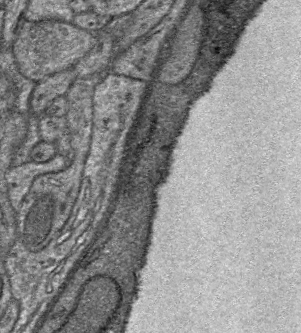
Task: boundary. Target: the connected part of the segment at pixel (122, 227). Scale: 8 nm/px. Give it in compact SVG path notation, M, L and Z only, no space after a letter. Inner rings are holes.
M202 39L198 51L198 61L189 61L189 59L164 59L161 67L163 67L165 71L169 71L169 73L185 73L185 75L189 74L189 76L181 76L177 83L171 84L162 84L162 82L157 80L152 88L143 94L133 124L126 136L118 176L107 212L100 222L91 242L68 274L59 293L66 294L67 301L93 301L91 296L97 295L92 294L104 294L104 291L111 291L112 295L116 295L117 297L117 306L118 304L125 304L125 306L127 306L132 295L137 293L138 274L145 263L151 239L152 222L156 212L156 191L168 174L171 153L176 139L180 135L186 122L189 109L200 96L208 91L213 78L219 71L214 70L214 68L217 66L220 52L206 52L208 48L207 45L208 39ZM70 275L83 275L83 278L88 280L83 280L87 282L79 283L78 278L70 278Z

